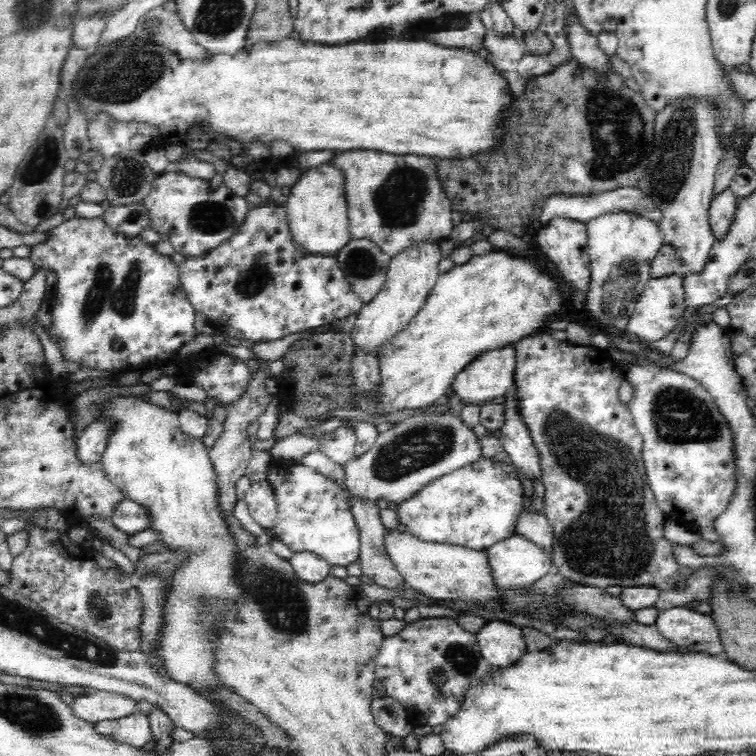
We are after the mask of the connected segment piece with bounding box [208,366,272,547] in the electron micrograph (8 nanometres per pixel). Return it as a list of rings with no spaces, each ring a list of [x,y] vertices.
[[[262,366],[256,372],[252,372],[251,382],[246,390],[246,393],[240,400],[234,400],[227,408],[227,418],[223,423],[224,430],[210,450],[208,449],[208,456],[212,461],[212,468],[214,469],[214,477],[216,477],[217,483],[217,494],[218,494],[218,507],[224,515],[224,521],[228,525],[228,530],[231,532],[233,537],[236,539],[236,546],[244,547],[246,545],[254,545],[262,543],[263,540],[256,539],[254,535],[251,535],[249,531],[246,531],[240,525],[240,521],[233,516],[232,509],[236,498],[236,483],[241,476],[244,476],[248,462],[252,458],[253,445],[248,441],[249,434],[247,433],[247,427],[253,422],[257,421],[258,416],[266,412],[268,404],[272,402],[272,395],[266,392],[265,380],[267,379],[267,372],[262,371]]]

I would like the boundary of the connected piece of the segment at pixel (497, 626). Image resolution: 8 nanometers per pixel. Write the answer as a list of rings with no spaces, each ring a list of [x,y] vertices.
[[[493,620],[486,621],[481,630],[476,634],[484,660],[490,666],[506,667],[516,664],[525,653],[528,653],[521,628],[511,623]]]

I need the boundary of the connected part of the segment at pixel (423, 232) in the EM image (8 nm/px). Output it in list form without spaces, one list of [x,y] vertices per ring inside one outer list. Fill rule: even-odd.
[[[366,149],[337,152],[328,163],[342,169],[346,175],[344,192],[348,207],[349,231],[353,239],[371,240],[392,258],[400,249],[404,249],[414,241],[430,237],[439,243],[449,238],[455,227],[452,224],[452,203],[440,186],[440,179],[436,176],[436,166],[432,164],[430,158],[398,156]]]

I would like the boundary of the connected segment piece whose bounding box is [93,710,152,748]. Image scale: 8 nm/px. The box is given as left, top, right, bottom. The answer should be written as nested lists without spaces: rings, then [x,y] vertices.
[[[136,710],[130,716],[123,716],[116,720],[93,723],[93,727],[94,730],[103,733],[104,736],[135,745],[136,748],[142,748],[152,739],[149,715],[140,710]]]

